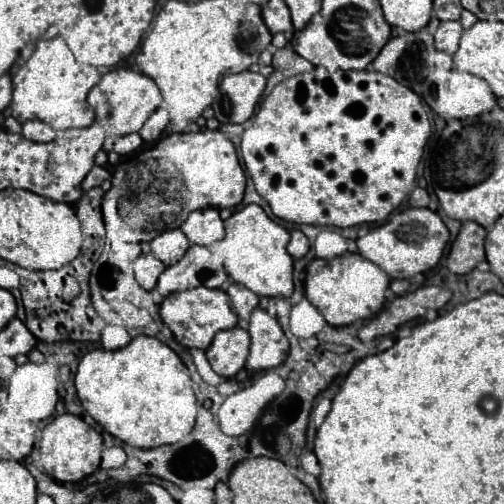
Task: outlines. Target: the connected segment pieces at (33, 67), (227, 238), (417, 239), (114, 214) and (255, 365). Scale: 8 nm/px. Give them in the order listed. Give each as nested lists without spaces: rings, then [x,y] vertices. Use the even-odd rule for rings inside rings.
[[[62,37],[40,39],[28,61],[12,77],[12,117],[18,123],[40,119],[56,131],[72,127],[88,127],[96,115],[88,103],[90,89],[98,83],[100,73],[96,67],[80,65]]]
[[[246,205],[244,209],[232,213],[232,217],[224,221],[224,227],[224,239],[216,241],[210,249],[224,257],[228,275],[256,295],[290,297],[294,291],[292,257],[286,253],[290,233],[282,225],[274,223],[260,205]]]
[[[406,209],[396,213],[388,223],[356,239],[358,253],[382,267],[392,279],[412,279],[414,275],[434,269],[442,257],[450,233],[438,213],[430,209]]]
[[[200,129],[200,131],[190,131],[190,133],[166,135],[152,149],[132,153],[132,157],[114,171],[112,183],[114,183],[112,189],[108,193],[104,193],[104,201],[102,201],[102,213],[104,213],[108,239],[112,243],[116,239],[118,241],[122,241],[122,239],[138,241],[138,233],[140,233],[142,237],[146,237],[150,241],[162,231],[180,227],[186,221],[188,213],[192,213],[196,209],[238,207],[244,199],[246,173],[240,167],[236,147],[226,137],[226,133],[222,133],[220,129],[214,129],[214,131]]]
[[[256,307],[250,315],[248,333],[252,337],[250,355],[248,355],[248,369],[264,371],[278,367],[286,357],[290,343],[278,323],[276,317],[272,317],[266,309]]]

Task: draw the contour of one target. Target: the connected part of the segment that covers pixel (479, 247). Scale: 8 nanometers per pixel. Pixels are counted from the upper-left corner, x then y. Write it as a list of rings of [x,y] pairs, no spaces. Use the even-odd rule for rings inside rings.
[[[464,221],[456,239],[450,245],[448,253],[448,269],[452,273],[468,273],[476,267],[478,261],[484,259],[484,239],[486,229],[474,221]]]

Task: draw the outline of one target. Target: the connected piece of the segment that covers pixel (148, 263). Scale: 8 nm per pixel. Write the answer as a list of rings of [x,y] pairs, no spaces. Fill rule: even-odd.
[[[142,253],[136,257],[134,261],[134,275],[136,275],[136,281],[146,289],[146,291],[152,291],[158,283],[158,277],[160,273],[164,271],[164,263],[160,259],[156,259],[152,253]]]

